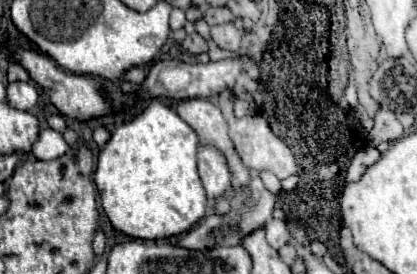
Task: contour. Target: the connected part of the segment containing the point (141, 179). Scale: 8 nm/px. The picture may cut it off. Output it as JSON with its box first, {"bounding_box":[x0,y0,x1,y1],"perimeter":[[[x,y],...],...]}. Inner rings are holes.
{"bounding_box":[94,98,206,240],"perimeter":[[[154,98],[130,122],[116,128],[98,156],[94,182],[112,226],[132,238],[162,240],[188,232],[206,212],[206,192],[196,168],[196,132]]]}

